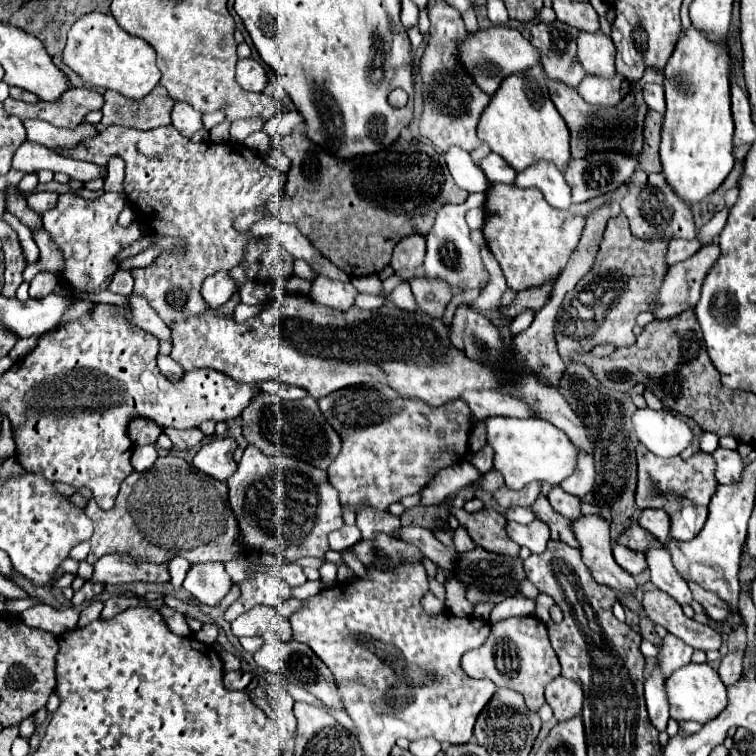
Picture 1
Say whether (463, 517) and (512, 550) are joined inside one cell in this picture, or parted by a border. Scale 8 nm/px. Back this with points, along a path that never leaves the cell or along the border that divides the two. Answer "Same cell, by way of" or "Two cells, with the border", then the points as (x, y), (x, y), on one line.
Same cell, by way of (487, 532)

